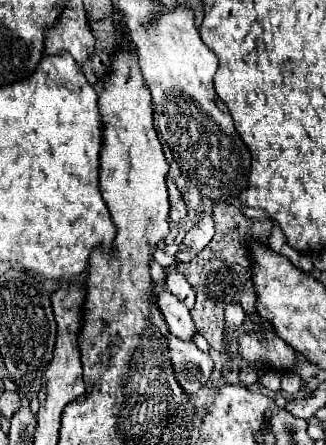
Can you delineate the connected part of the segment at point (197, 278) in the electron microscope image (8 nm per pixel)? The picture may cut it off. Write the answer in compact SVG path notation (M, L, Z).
M215 202L213 208L213 220L215 220L215 236L213 240L187 264L175 264L171 272L179 272L187 278L191 288L197 294L195 308L191 310L191 318L195 322L197 332L211 344L213 350L223 352L227 346L221 346L221 336L223 336L223 310L227 302L239 302L243 310L253 318L257 326L261 326L261 318L255 312L255 292L251 284L251 262L249 252L245 248L247 236L265 242L267 236L271 234L273 224L269 220L249 220L241 214L239 208L227 202Z

